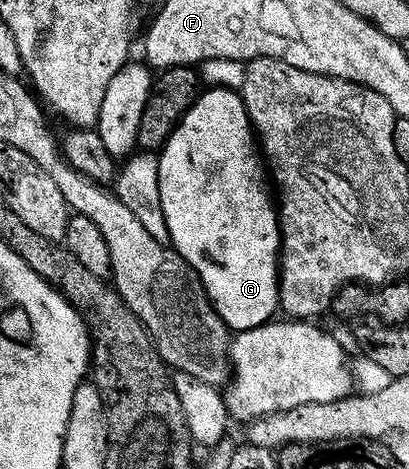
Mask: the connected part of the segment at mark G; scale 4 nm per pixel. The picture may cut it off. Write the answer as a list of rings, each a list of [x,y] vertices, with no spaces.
[[[224,88],[202,89],[161,147],[157,171],[159,200],[167,220],[169,242],[205,285],[215,312],[219,312],[219,316],[233,332],[250,330],[270,321],[276,315],[273,313],[279,310],[279,210],[271,197],[267,170],[255,141],[253,123],[249,120],[240,93]]]

